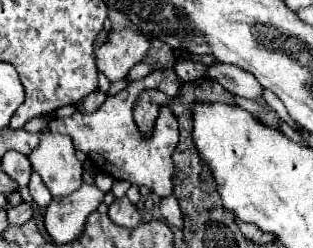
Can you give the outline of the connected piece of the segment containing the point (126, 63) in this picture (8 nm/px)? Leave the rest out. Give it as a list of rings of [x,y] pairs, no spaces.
[[[121,28],[113,30],[97,50],[97,68],[111,80],[123,80],[127,72],[145,58],[151,38],[143,32]]]

